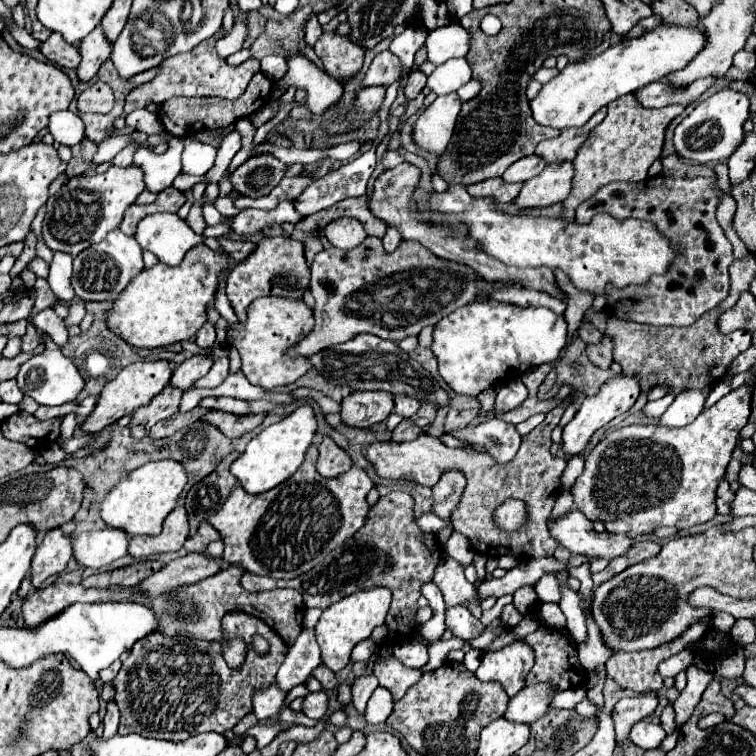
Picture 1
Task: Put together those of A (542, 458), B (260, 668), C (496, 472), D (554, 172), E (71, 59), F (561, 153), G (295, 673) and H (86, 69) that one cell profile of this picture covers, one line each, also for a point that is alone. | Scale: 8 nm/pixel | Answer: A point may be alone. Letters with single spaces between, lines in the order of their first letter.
A C
B
D
E
F
G
H

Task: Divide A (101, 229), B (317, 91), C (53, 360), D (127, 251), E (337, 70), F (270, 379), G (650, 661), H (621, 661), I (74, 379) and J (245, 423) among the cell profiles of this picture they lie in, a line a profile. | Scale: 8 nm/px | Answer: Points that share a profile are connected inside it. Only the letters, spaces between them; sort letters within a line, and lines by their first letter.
A
B
C I
D
E
F
G H
J

